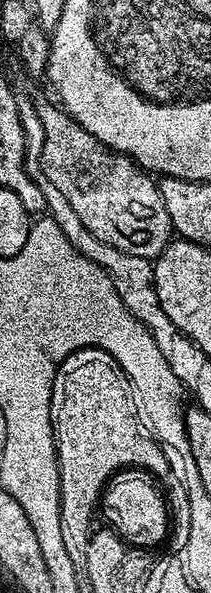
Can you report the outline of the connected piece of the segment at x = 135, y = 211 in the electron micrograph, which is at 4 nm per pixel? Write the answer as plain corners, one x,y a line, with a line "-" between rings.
28,76
23,80
23,97
31,102
42,123
44,142
40,167
69,201
78,220
92,236
111,247
149,260
159,257
174,232
159,183
133,159
108,149
92,133
86,132
80,122
74,121
66,110
36,87
37,79

